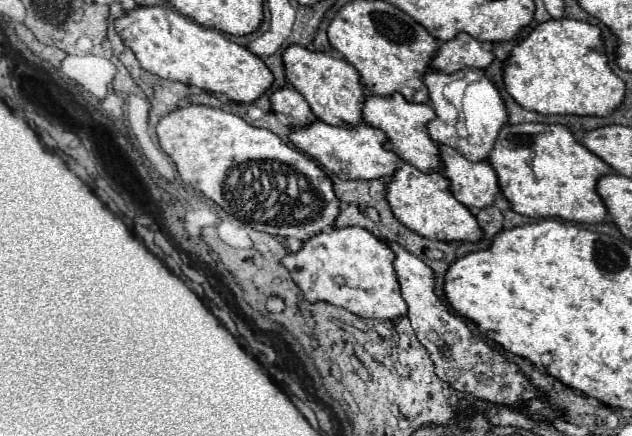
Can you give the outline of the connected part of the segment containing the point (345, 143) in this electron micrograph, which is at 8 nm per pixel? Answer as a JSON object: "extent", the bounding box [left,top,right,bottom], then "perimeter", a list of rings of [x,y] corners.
{"extent":[290,121,400,179],"perimeter":[[[322,121],[310,123],[302,129],[294,129],[290,133],[290,141],[316,159],[320,165],[324,165],[328,171],[338,175],[340,179],[382,179],[382,177],[392,177],[394,171],[400,165],[400,157],[394,151],[388,151],[384,147],[384,131],[372,127],[372,125],[358,125],[354,129],[344,129],[336,125],[328,125]]]}

